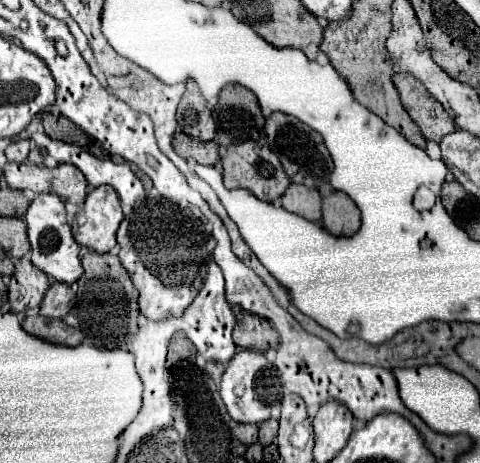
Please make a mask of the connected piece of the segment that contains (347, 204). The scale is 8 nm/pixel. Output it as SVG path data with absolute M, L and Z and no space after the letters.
M332 192L322 198L322 224L334 236L352 236L360 228L360 210L344 192Z

